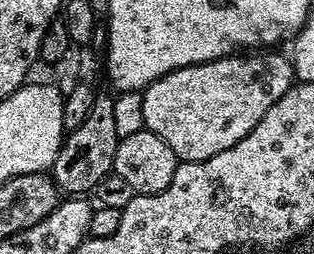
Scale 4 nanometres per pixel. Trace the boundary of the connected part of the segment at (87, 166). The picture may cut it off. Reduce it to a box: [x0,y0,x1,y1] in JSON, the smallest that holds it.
[51,91,120,196]

